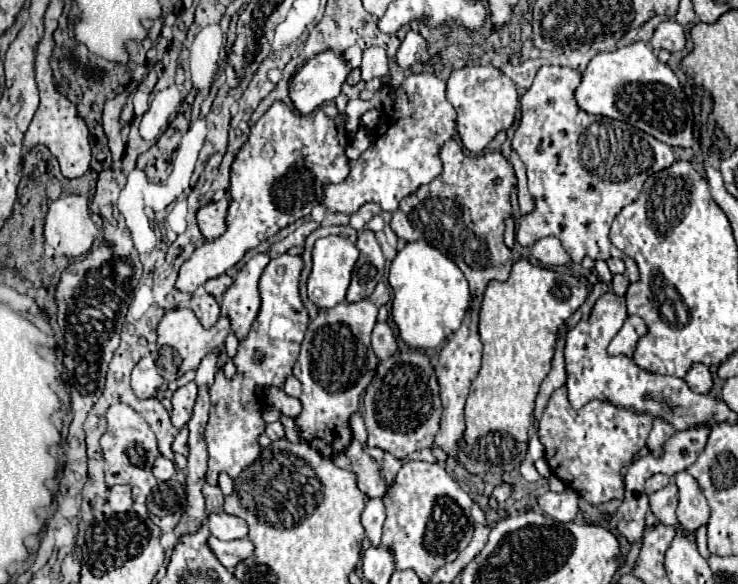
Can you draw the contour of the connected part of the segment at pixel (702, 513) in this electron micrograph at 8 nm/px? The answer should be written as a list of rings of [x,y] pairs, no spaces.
[[[685,470],[673,476],[679,492],[679,506],[677,506],[677,518],[683,528],[695,532],[701,524],[707,524],[709,520],[709,504],[697,484],[697,480],[687,474]]]

